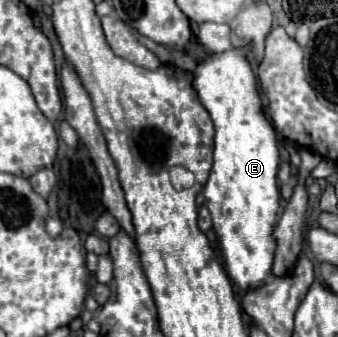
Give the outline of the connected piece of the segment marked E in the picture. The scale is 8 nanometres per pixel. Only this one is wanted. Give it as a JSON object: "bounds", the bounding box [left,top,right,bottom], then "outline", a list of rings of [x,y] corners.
{"bounds":[194,46,280,290],"outline":[[[250,46],[246,48],[232,48],[222,54],[212,54],[204,62],[200,62],[194,70],[194,88],[198,90],[200,102],[210,112],[216,136],[214,136],[214,166],[210,172],[210,178],[202,190],[206,198],[206,206],[212,214],[214,232],[218,236],[218,244],[222,248],[224,266],[230,276],[230,280],[242,288],[242,290],[256,290],[264,284],[264,280],[272,272],[274,252],[276,252],[276,240],[274,240],[274,226],[277,222],[277,214],[280,202],[280,188],[278,186],[278,139],[272,124],[262,112],[260,96],[256,90],[256,78],[252,72],[250,62],[246,60],[246,54],[250,52]]]}

